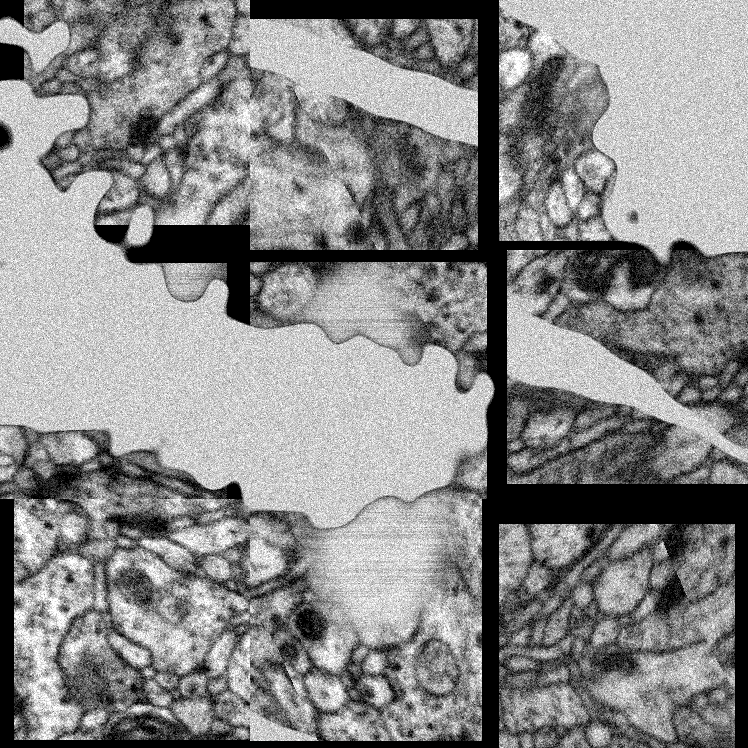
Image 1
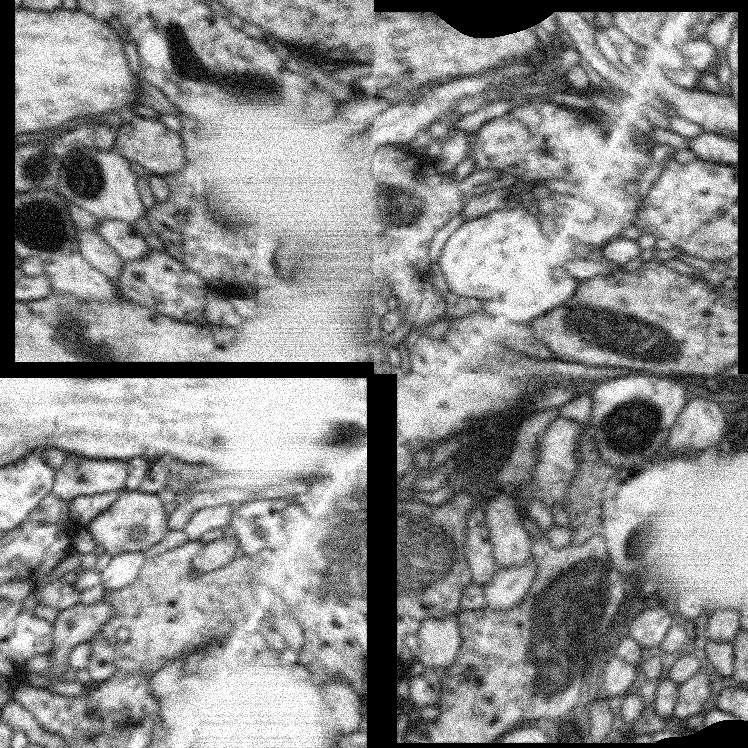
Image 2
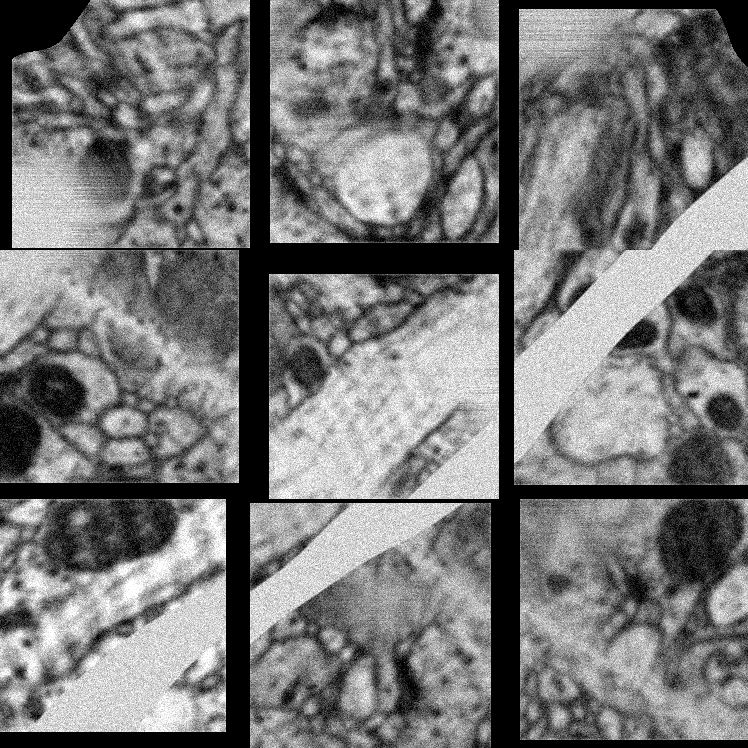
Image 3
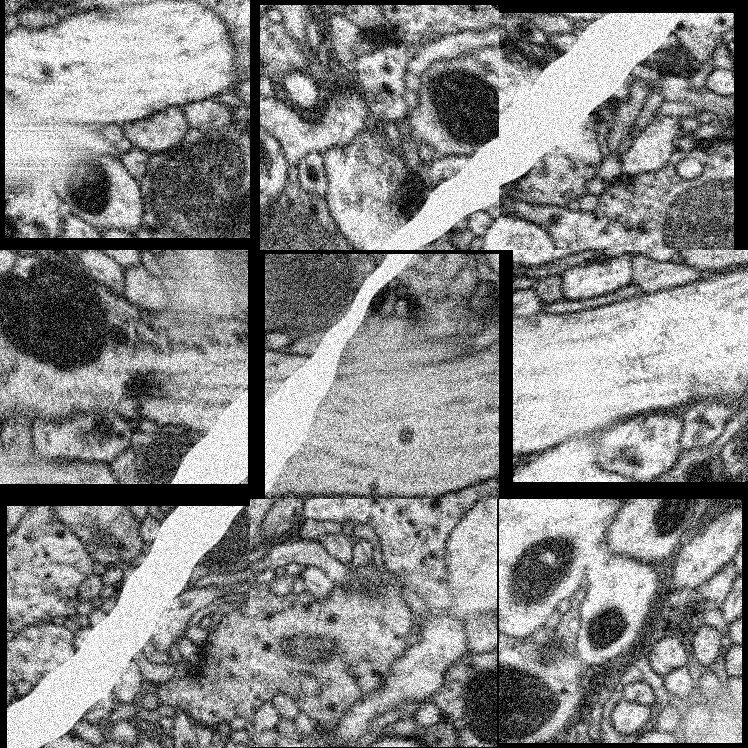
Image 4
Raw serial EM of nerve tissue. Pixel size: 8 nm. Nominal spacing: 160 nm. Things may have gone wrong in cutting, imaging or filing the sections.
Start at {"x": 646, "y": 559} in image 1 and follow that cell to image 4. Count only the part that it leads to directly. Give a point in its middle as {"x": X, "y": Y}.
{"x": 98, "y": 515}

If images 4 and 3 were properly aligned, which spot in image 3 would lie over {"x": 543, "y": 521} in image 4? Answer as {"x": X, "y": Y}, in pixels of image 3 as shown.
{"x": 623, "y": 382}

